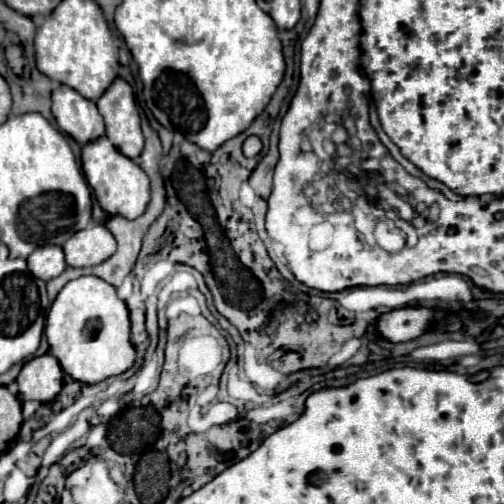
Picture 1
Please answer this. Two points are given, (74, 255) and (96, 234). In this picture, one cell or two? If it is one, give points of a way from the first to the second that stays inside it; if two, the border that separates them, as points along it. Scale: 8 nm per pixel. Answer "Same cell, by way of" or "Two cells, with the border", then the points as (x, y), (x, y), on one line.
Same cell, by way of (89, 250)

